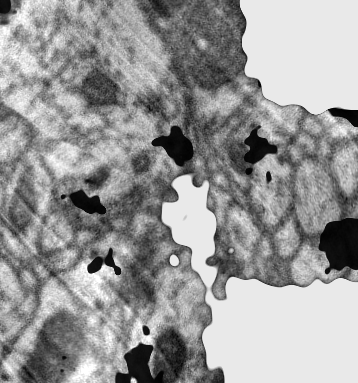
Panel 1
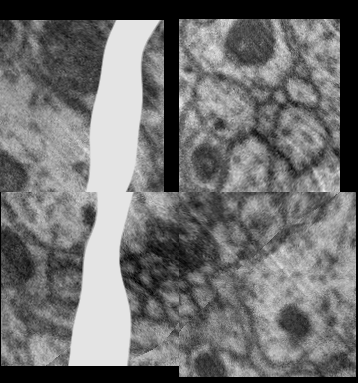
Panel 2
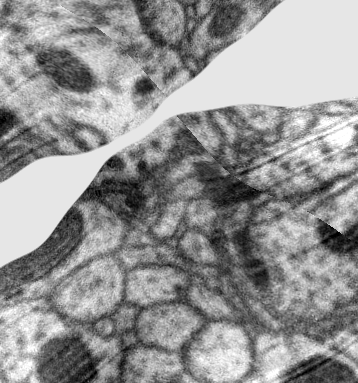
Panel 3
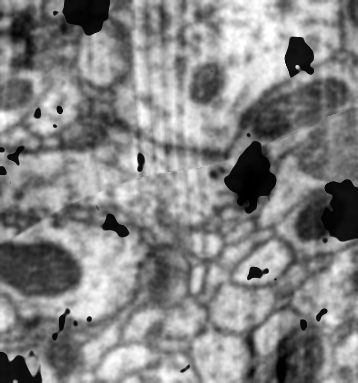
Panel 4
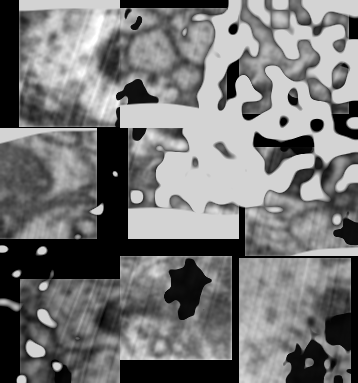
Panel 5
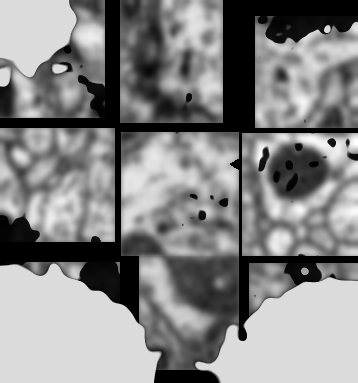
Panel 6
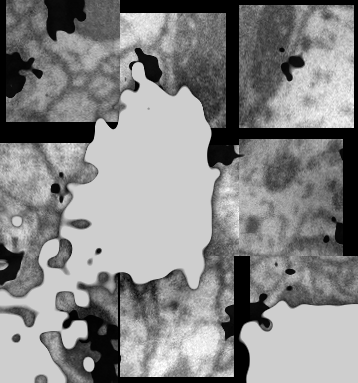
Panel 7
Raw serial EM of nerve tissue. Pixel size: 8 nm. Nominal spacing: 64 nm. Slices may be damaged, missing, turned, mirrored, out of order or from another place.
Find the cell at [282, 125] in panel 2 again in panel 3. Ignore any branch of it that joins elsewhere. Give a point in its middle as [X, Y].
[169, 328]

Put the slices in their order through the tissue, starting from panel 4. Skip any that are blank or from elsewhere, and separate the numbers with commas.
4, 7, 3, 5, 1, 6, 2

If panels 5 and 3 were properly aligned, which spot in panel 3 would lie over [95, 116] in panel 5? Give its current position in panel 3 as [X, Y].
[344, 195]

